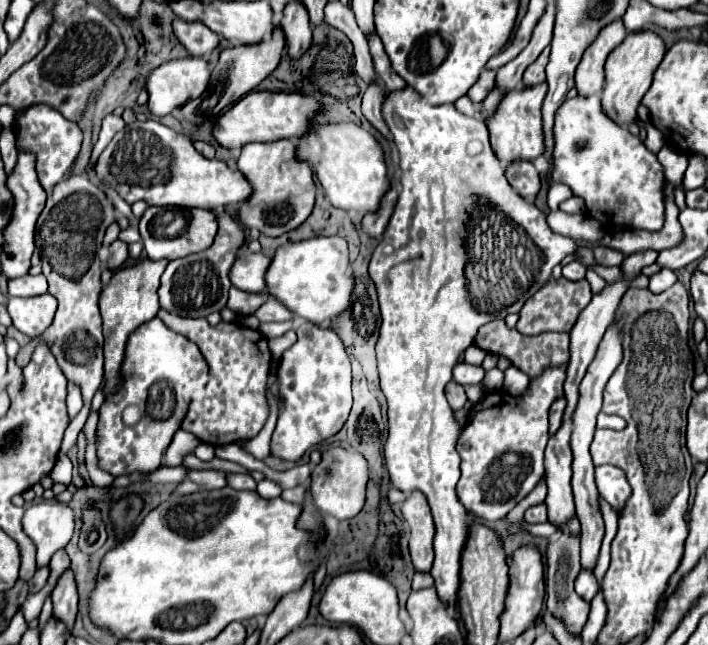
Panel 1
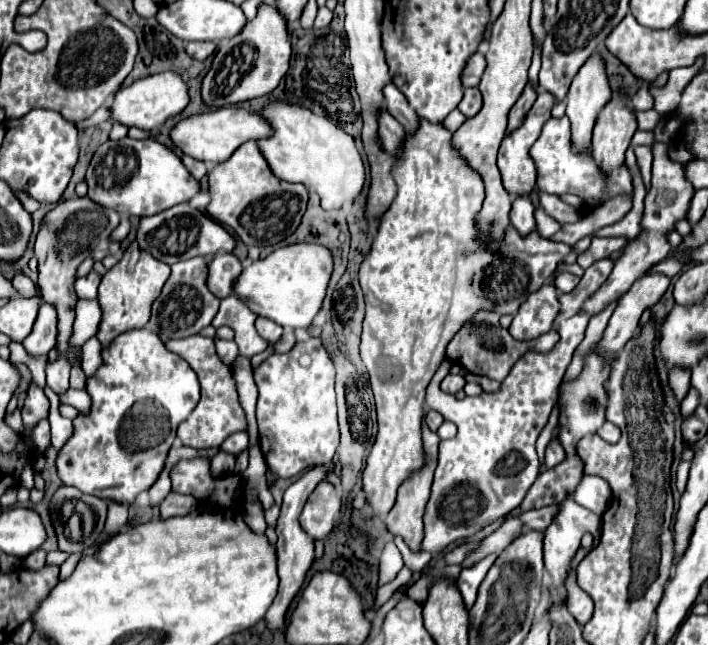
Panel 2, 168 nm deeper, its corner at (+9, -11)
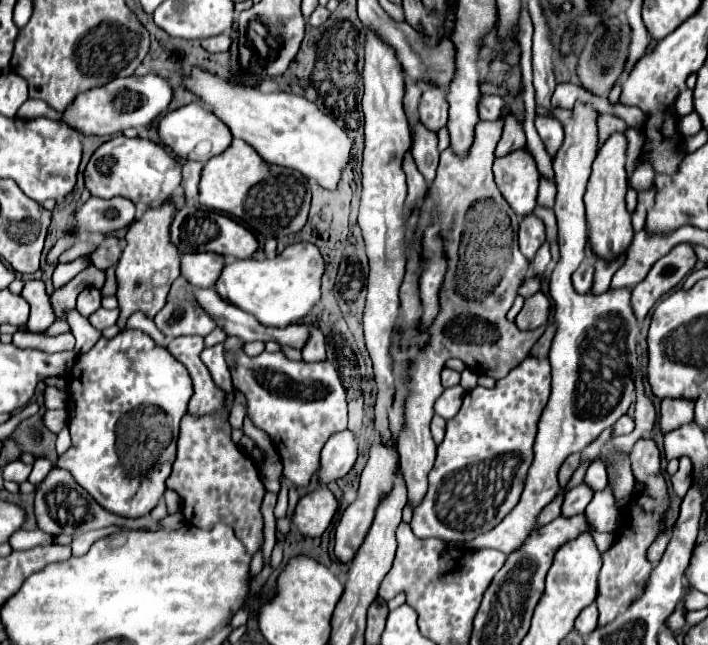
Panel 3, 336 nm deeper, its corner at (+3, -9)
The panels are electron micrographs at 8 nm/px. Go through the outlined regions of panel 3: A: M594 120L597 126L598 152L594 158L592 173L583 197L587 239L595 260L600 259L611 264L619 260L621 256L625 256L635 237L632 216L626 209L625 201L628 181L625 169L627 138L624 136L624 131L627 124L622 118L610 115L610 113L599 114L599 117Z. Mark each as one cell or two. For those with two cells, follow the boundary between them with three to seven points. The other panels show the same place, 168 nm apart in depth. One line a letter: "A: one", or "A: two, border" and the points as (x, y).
A: two, border (623, 132), (615, 131), (598, 150)

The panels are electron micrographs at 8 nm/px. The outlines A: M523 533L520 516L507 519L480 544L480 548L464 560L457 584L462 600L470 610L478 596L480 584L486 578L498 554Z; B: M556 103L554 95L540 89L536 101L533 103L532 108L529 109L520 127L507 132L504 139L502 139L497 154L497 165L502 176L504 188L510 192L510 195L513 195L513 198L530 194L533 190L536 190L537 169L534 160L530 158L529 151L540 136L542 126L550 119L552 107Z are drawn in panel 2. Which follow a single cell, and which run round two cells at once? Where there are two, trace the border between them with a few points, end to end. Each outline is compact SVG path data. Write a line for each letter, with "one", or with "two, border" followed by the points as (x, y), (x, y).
A: two, border (497, 554), (493, 552), (485, 554), (470, 565), (463, 567)
B: one

